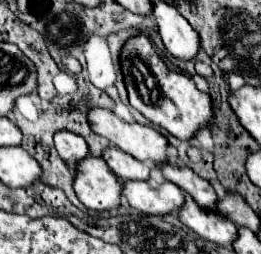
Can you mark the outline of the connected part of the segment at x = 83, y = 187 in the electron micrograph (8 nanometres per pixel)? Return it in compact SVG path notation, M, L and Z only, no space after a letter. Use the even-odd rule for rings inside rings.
M86 156L76 172L74 190L90 210L114 210L122 202L124 180L120 180L102 158Z

